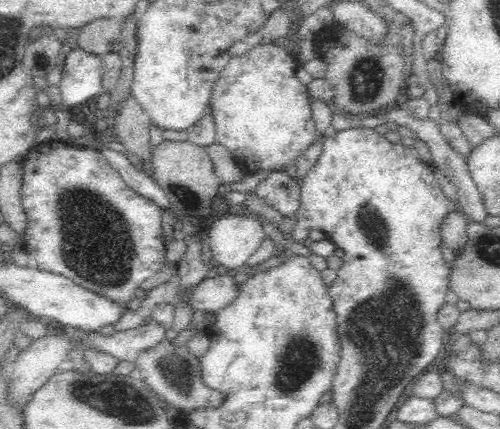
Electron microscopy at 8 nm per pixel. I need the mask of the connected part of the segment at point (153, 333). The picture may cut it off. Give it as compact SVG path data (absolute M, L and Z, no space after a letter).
M155 320L142 324L136 329L116 333L114 337L101 337L94 335L92 346L107 351L118 358L119 361L135 362L142 349L154 347L166 338L166 331L170 328L162 326Z

